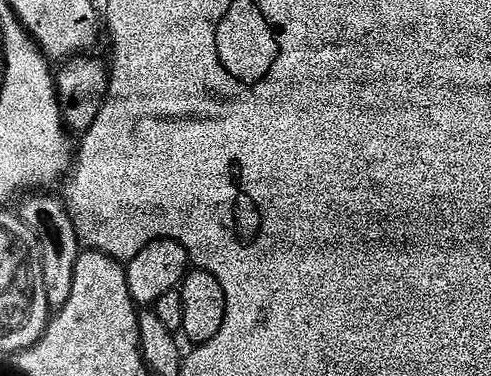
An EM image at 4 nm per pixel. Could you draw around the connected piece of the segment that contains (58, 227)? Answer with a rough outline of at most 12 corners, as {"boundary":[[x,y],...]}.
{"boundary":[[21,198],[40,246],[46,301],[70,301],[82,250],[63,198]]}

